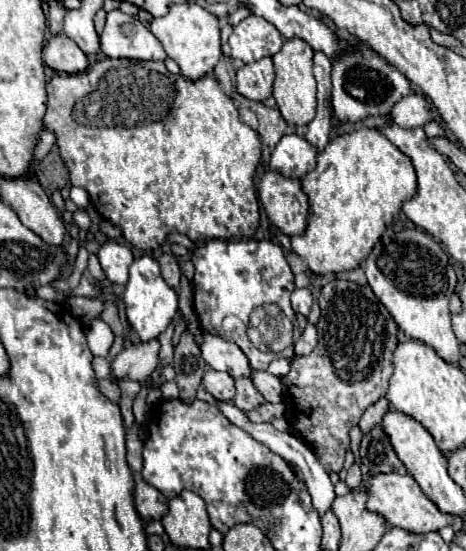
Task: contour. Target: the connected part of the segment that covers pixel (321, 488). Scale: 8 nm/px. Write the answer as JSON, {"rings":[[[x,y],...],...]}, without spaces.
{"rings":[[[214,399],[216,401],[216,405],[218,405],[218,409],[228,417],[228,421],[232,421],[236,427],[240,427],[240,429],[244,429],[246,433],[250,433],[256,441],[260,441],[260,443],[264,443],[266,447],[270,447],[276,455],[280,455],[282,459],[286,459],[292,467],[296,467],[296,471],[298,471],[298,475],[302,477],[302,481],[306,483],[306,487],[308,487],[308,491],[310,491],[310,495],[312,495],[312,503],[314,503],[314,507],[316,507],[316,511],[320,513],[320,515],[324,515],[328,509],[330,509],[330,505],[332,505],[332,501],[334,501],[334,485],[332,485],[332,481],[330,481],[330,475],[328,475],[328,471],[324,469],[324,465],[320,463],[320,459],[296,437],[296,435],[292,435],[292,433],[280,433],[280,431],[276,431],[270,423],[252,423],[248,417],[246,417],[246,413],[242,411],[242,409],[238,409],[232,401],[218,401],[218,399]]]}

